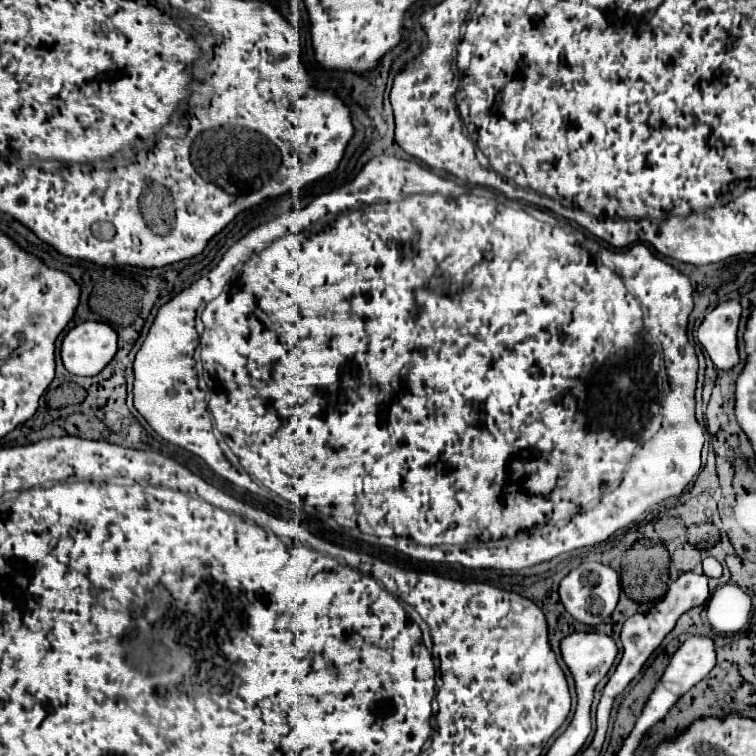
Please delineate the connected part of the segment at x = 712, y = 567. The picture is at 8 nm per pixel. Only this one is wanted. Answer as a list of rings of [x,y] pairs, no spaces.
[[[705,557],[703,559],[703,573],[707,577],[721,577],[723,567],[721,567],[721,563],[715,557]]]

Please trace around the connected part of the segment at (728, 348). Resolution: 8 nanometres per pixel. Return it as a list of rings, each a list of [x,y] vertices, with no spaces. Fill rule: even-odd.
[[[723,301],[711,313],[705,315],[697,331],[699,343],[709,353],[715,367],[723,371],[739,363],[737,353],[739,315],[741,315],[739,301]]]

